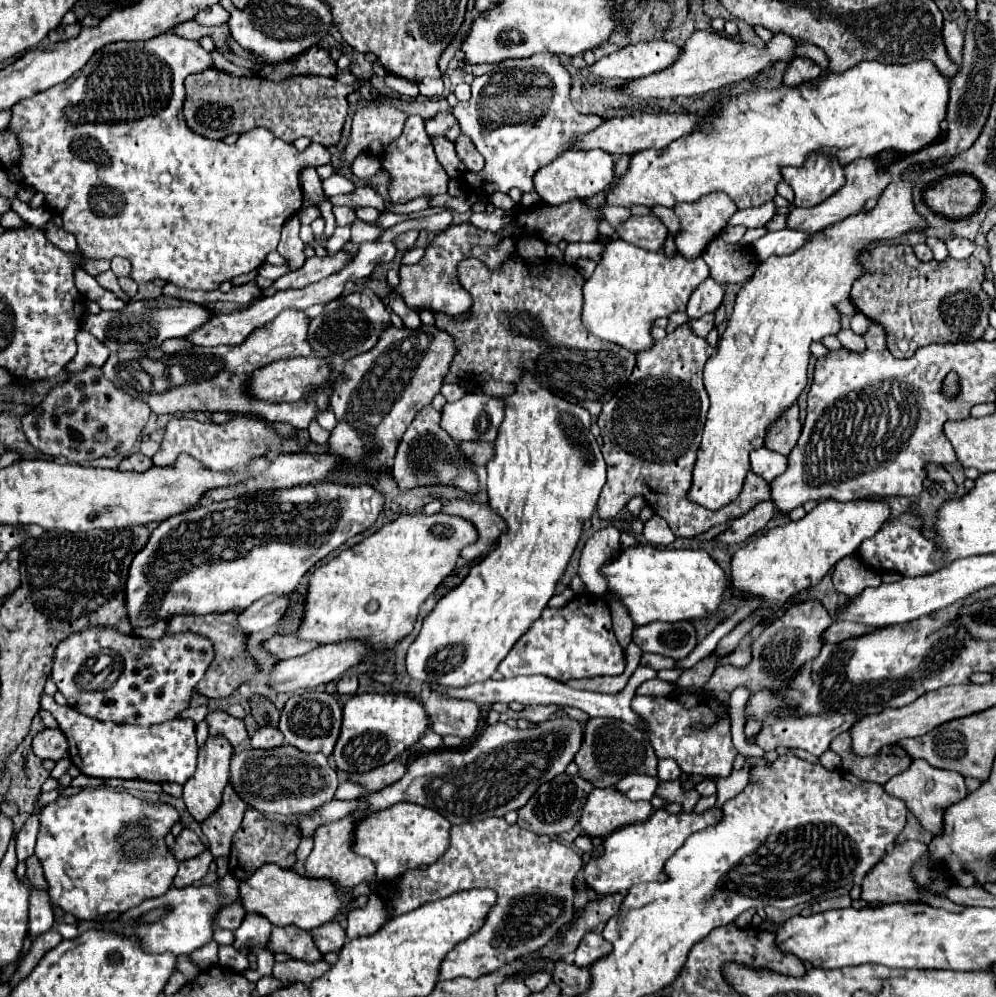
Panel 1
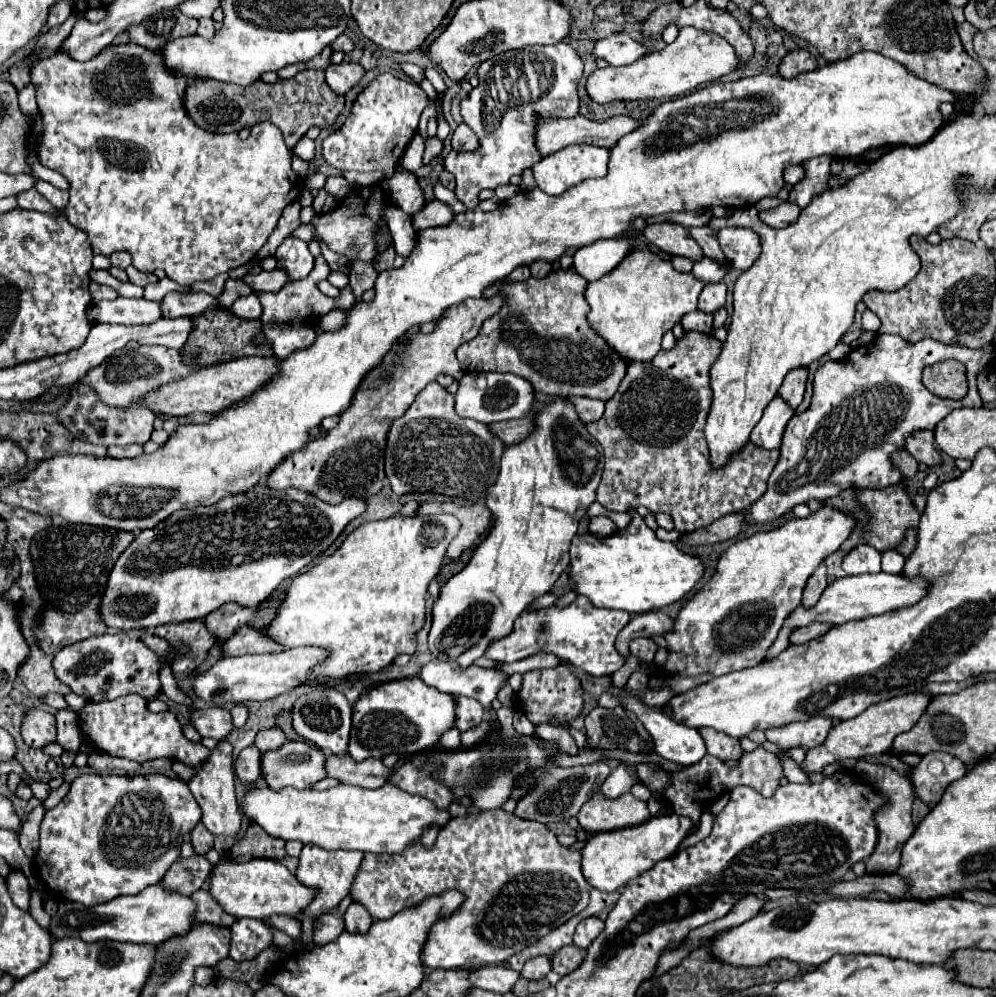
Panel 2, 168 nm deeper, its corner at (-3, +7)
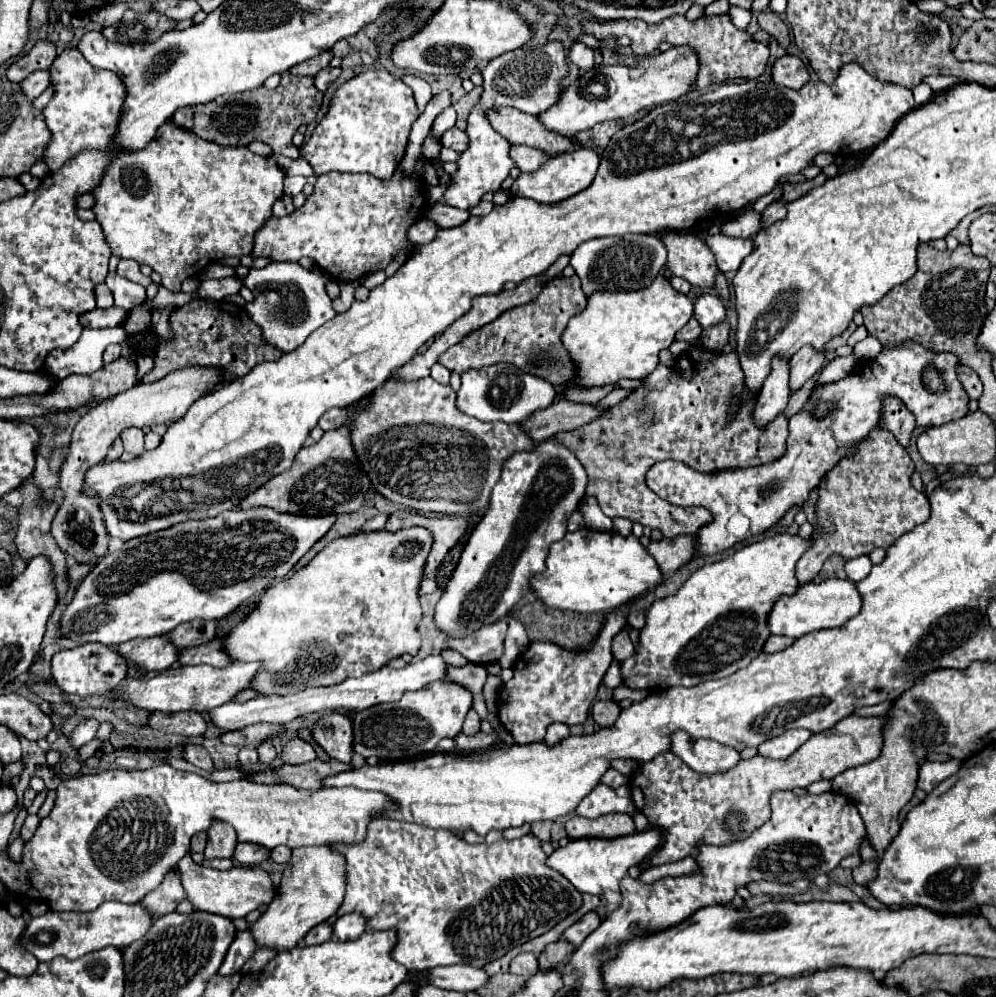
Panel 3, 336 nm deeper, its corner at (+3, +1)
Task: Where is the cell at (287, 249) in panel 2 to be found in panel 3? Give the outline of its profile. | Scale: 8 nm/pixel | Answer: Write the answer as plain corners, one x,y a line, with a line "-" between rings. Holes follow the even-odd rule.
272,262
238,278
242,278
242,284
248,286
254,294
254,300
246,302
252,322
260,326
264,342
282,352
296,350
316,328
336,316
332,300
324,288
328,276
320,270
304,270
296,262

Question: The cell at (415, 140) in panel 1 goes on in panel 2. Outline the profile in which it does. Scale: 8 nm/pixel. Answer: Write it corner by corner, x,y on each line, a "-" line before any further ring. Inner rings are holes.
426,138
426,150
424,150
424,156
422,156
422,162
424,164
430,164
434,158
438,158
440,156
440,152
442,152
442,142
440,142
440,138

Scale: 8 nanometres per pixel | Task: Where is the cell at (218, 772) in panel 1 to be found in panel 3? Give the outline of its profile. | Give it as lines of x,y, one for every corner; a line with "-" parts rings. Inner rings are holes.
216,822
208,830
208,846
204,850
204,858
206,860
232,858
236,844
238,840
236,840
234,830
230,830
230,826
222,826
222,822

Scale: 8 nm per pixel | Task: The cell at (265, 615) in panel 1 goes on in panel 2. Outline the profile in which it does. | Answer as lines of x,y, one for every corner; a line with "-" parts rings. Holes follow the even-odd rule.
224,604
212,616
206,616
206,626
210,632
214,632
216,638
224,640
236,634
236,630
244,624
248,624
254,618
254,608
244,608
240,604

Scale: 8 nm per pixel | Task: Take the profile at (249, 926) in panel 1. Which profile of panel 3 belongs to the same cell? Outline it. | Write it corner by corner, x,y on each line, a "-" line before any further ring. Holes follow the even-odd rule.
248,930
238,932
236,938
234,938
234,942
232,942
232,946
230,946
230,950
228,950
228,954
226,954
226,958
224,958
224,962
222,962
222,966
220,966
220,970
218,970
218,974
222,974
222,976
236,974
242,968
242,964
254,952
256,952
256,944
250,938
250,932

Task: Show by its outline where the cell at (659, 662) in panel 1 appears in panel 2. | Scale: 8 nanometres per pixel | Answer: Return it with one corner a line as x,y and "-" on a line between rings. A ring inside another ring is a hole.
648,638
632,640
632,644
630,644
630,652
632,652
634,656
638,656
638,658
646,660
646,662
652,662
652,660
654,660
656,650
658,650
656,642
652,642
652,640
648,640

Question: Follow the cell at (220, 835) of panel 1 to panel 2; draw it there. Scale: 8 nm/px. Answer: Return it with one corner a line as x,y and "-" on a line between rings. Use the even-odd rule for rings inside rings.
248,746
240,752
236,760
236,776
246,788
256,786
260,778
260,750
256,746

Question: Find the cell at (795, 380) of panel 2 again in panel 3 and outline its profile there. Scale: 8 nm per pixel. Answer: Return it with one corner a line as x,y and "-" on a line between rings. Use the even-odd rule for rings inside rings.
802,346
790,360
790,390
798,390
824,366
824,350

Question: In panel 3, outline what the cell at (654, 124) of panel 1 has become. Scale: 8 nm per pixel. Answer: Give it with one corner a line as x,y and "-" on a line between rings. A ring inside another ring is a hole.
492,108
486,112
492,128
502,134
510,144
524,142
528,146
538,146
548,154
562,154
576,146
576,140
564,140
560,134
546,130
534,116
518,108

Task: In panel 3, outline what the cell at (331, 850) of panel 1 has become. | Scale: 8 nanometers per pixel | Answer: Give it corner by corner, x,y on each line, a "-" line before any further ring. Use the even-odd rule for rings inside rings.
324,846
294,848
292,858
282,874
282,882
276,888
274,900
268,904
266,912
248,928
256,948
270,948
276,952
290,950
306,936
308,930
318,926
336,914
338,906
344,900
344,882
346,870
340,854
334,854

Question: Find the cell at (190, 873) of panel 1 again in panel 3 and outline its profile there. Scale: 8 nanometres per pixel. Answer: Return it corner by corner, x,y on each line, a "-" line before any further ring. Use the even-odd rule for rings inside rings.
170,870
170,874
166,874
166,878
162,880
162,884
152,890
150,894
146,894
146,898
142,898
142,906
148,910
148,914
152,918
164,916
168,912
174,912
176,906
186,898
184,890
182,890
182,882
180,882
180,874
178,870

